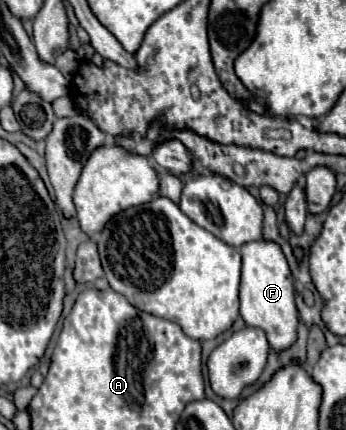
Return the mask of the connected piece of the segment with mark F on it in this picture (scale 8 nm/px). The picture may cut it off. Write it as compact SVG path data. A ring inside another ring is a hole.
M255 240L241 246L243 268L241 268L241 316L247 326L255 326L267 332L269 344L275 350L289 348L297 338L297 306L293 296L293 276L281 246L273 240Z

